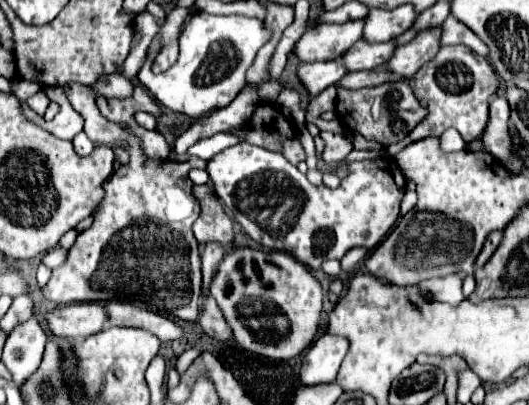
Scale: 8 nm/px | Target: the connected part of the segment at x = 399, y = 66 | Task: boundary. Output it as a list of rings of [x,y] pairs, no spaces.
[[[433,27],[433,29],[421,31],[411,43],[397,47],[393,57],[385,63],[389,73],[395,73],[405,81],[411,79],[421,69],[423,63],[431,61],[437,55],[439,37],[441,37],[441,29]]]

